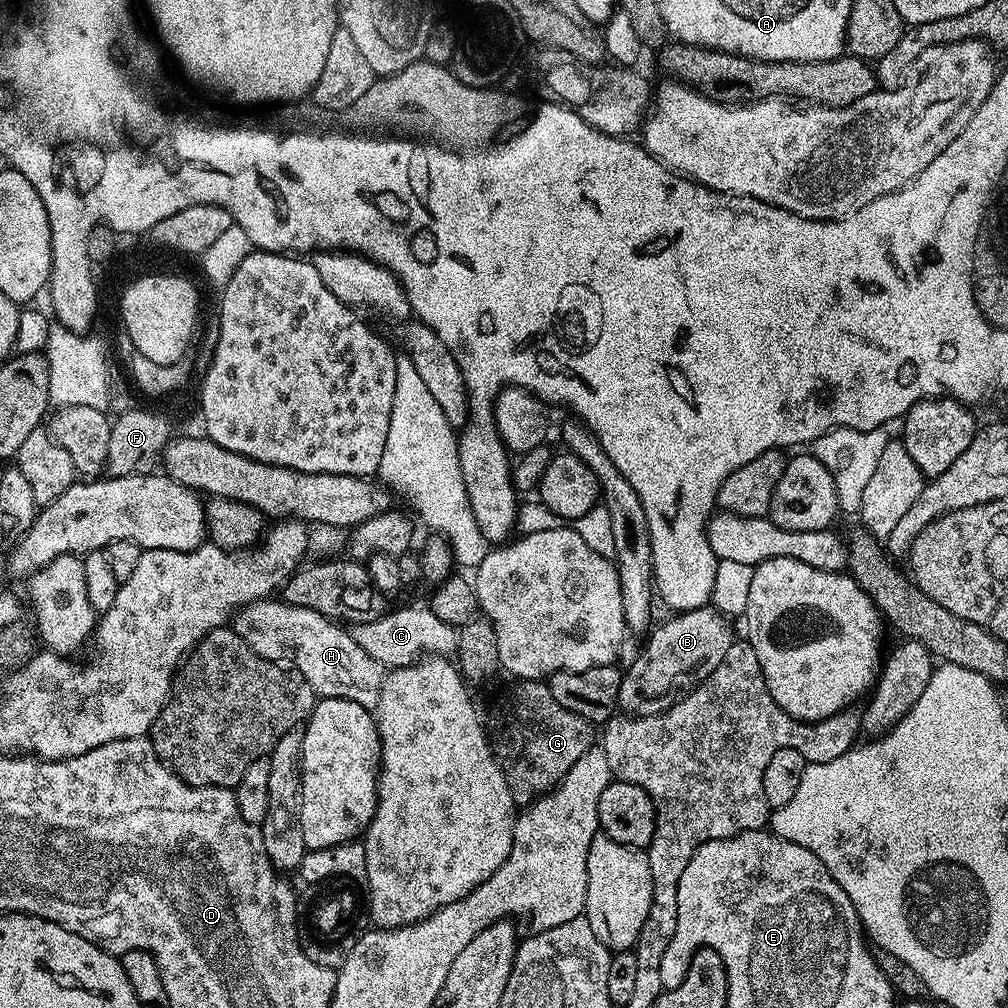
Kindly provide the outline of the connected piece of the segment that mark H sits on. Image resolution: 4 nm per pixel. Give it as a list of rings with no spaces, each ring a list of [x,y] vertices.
[[[265,598],[256,600],[247,608],[241,608],[235,613],[230,627],[239,634],[242,642],[246,642],[246,646],[250,646],[250,650],[254,650],[254,654],[267,660],[287,662],[291,665],[302,678],[306,678],[306,682],[310,682],[317,697],[346,698],[350,702],[358,702],[369,710],[375,709],[376,703],[380,701],[380,688],[384,685],[386,675],[384,665],[374,662],[374,658],[370,658],[370,654],[366,654],[366,650],[362,650],[362,646],[354,642],[352,633],[347,627],[329,620],[327,616],[302,605],[285,603],[280,598]]]

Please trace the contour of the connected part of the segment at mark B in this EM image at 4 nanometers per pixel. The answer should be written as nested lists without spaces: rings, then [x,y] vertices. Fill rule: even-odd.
[[[714,606],[695,608],[669,615],[665,624],[657,623],[647,633],[648,641],[636,661],[622,672],[619,707],[633,716],[657,716],[685,695],[687,686],[700,683],[701,674],[716,668],[734,642],[733,621]]]

